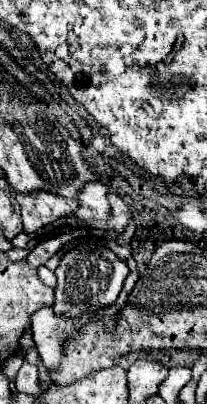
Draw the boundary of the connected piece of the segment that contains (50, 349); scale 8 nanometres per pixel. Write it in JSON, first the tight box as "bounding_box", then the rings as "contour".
{"bounding_box":[31,307,74,371],"contour":[[[51,307],[39,309],[31,317],[31,331],[37,351],[47,367],[47,371],[55,369],[63,357],[61,347],[55,347],[55,342],[61,346],[65,339],[74,335],[74,320],[68,313],[56,314]]]}

